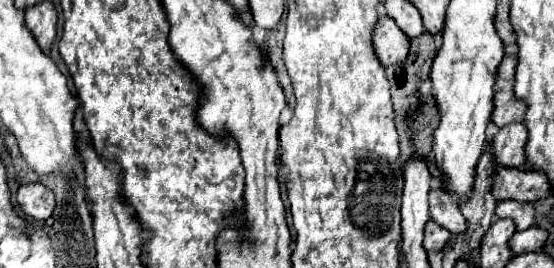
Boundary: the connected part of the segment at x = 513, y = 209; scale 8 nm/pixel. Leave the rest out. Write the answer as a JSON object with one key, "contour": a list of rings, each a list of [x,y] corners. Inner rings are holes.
{"contour":[[[500,201],[496,207],[496,217],[512,219],[516,223],[516,229],[522,231],[534,225],[534,205],[520,201]]]}

